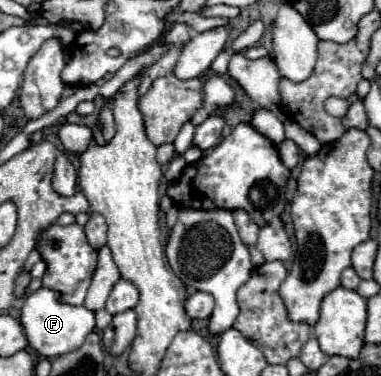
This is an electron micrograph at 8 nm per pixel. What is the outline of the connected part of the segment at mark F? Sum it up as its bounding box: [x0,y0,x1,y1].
[21,288,95,358]

